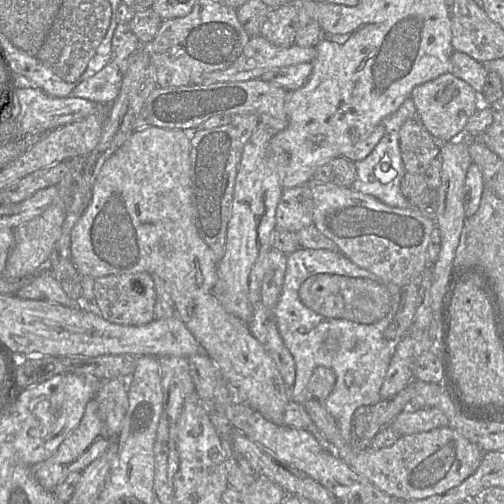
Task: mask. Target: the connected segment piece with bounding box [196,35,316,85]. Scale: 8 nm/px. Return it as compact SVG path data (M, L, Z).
M258 35L250 38L243 53L232 66L203 75L196 85L256 80L275 68L312 62L315 55L315 47L299 47L296 44L279 47Z

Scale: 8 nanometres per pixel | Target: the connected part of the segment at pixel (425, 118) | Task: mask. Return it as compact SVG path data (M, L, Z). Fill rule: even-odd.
M451 72L415 87L410 98L416 108L416 118L438 142L453 141L463 136L467 121L483 104L480 95Z

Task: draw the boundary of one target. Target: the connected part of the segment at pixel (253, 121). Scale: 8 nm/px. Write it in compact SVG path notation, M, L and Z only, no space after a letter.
M256 114L237 115L225 126L191 132L192 203L195 223L201 238L214 252L218 264L225 254L227 227L231 218L234 186L242 153L258 124L259 116Z

